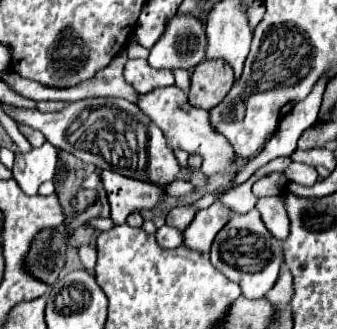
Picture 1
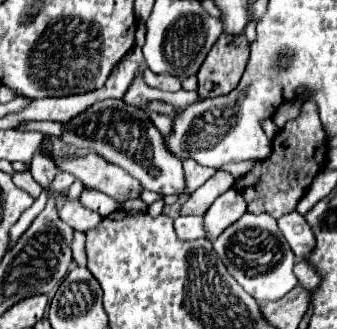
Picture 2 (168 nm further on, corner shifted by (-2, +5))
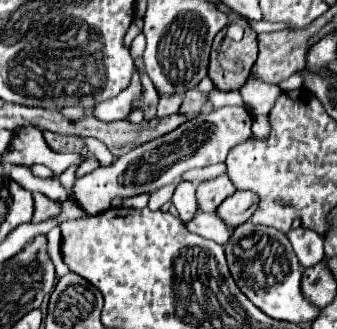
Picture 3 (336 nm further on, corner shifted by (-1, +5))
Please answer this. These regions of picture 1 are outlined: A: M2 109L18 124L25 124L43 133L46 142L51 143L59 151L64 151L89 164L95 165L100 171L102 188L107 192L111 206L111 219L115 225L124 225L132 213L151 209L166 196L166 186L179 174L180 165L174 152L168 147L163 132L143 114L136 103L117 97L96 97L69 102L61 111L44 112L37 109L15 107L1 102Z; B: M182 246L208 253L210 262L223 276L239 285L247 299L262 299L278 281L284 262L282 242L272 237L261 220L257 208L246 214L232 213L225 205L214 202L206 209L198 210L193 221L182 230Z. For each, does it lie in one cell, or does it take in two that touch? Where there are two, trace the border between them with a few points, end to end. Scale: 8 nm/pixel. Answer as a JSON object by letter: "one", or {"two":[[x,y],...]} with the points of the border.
{"A":{"two":[[99,170],[110,169],[133,179],[149,180],[152,183],[165,186]]},"B":{"two":[[232,213],[214,237],[210,244],[209,252]]}}

